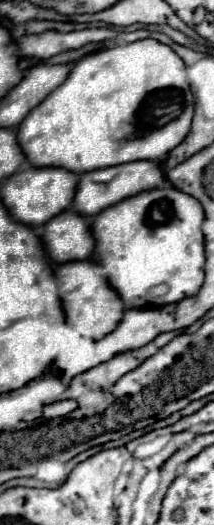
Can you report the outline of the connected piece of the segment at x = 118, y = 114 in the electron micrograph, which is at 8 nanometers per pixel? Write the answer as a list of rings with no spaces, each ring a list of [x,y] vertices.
[[[155,39],[101,49],[71,63],[69,77],[51,91],[17,127],[17,143],[31,167],[61,167],[73,173],[105,169],[129,161],[163,161],[191,129],[193,95],[185,75],[185,63],[169,47]]]

